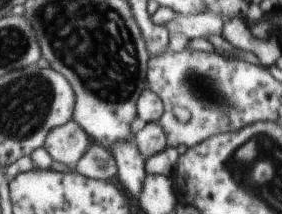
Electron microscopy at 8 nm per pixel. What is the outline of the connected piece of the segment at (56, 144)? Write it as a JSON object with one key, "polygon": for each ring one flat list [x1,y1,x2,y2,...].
{"polygon":[[76,120,55,127,49,134,45,149,57,167,70,169,81,165,83,155,88,150,88,135]]}

